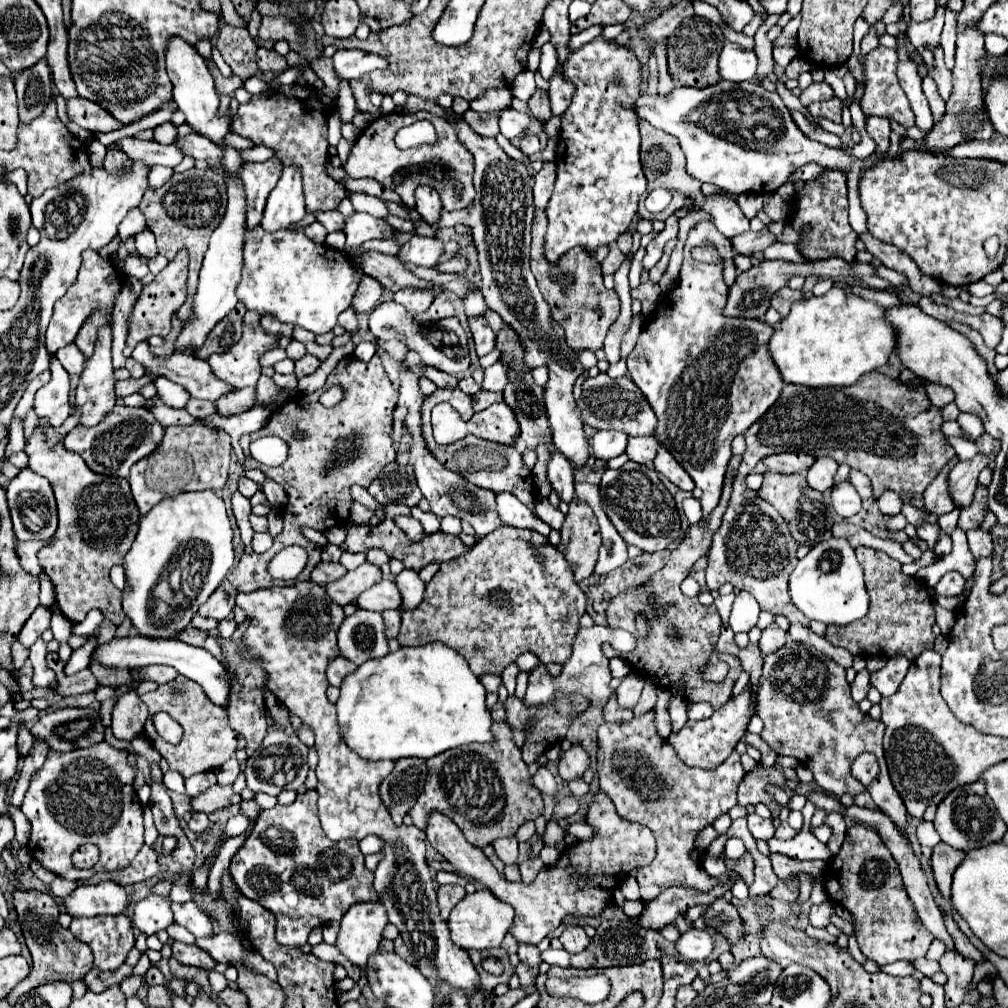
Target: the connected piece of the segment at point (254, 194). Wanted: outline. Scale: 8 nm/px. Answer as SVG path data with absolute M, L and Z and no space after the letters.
M272 157L264 163L246 163L242 169L242 181L248 195L248 227L256 227L262 223L264 201L268 193L274 189L280 179L282 165L278 157Z

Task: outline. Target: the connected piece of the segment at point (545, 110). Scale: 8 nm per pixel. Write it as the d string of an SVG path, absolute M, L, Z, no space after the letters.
M536 91L534 97L528 101L528 107L532 111L532 115L536 117L536 121L542 125L544 121L548 121L548 117L552 115L550 113L550 103L548 103L548 93L546 91Z

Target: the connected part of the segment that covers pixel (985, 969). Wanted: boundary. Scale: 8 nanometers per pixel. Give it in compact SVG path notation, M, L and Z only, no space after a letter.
M984 959L983 963L977 965L974 970L973 983L978 984L985 976L994 975L997 976L997 969L987 960Z

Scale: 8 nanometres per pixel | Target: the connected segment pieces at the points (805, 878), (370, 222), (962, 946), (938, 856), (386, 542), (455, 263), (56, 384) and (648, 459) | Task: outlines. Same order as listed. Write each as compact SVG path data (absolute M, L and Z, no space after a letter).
M801 872L798 874L800 879L800 888L797 902L802 903L809 899L813 883L811 883L809 874L806 872Z
M354 213L348 217L344 233L348 237L348 253L368 239L394 239L398 245L404 245L404 241L409 241L415 235L414 231L400 233L386 219L378 219L368 213Z
M942 911L944 913L944 923L946 923L946 929L948 929L948 933L950 933L950 937L954 939L954 947L962 953L962 955L966 955L966 957L970 957L970 959L974 959L976 963L982 963L982 953L970 943L970 939L958 929L958 925L956 925L956 921L946 913L946 911Z
M938 843L932 851L932 869L934 869L934 879L938 883L938 889L942 891L944 899L950 897L950 883L956 867L964 861L966 853L958 851L946 843Z
M386 519L382 523L378 523L376 527L366 527L364 525L350 525L348 527L348 535L346 535L346 549L350 553L358 553L358 551L364 551L370 549L370 547L378 547L378 549L384 549L388 553L388 557L394 557L394 559L400 559L404 563L404 567L408 569L416 569L420 571L424 565L428 563L434 563L434 561L444 561L444 559L454 559L454 557L460 557L462 553L470 551L470 547L466 547L458 537L452 537L452 535L446 535L442 531L430 535L430 539L426 541L420 541L420 543L414 543L410 541L398 527L392 519Z
M454 257L454 259L450 259L448 263L438 263L434 269L440 271L440 273L462 273L462 271L466 269L466 261Z
M54 354L49 368L52 371L52 379L38 389L34 401L34 413L38 415L38 419L46 419L48 425L60 427L72 413L72 407L68 403L70 379L68 373L62 369L62 365L56 361Z
M630 437L628 439L628 449L626 455L642 465L648 465L654 461L658 453L658 441L656 437Z

